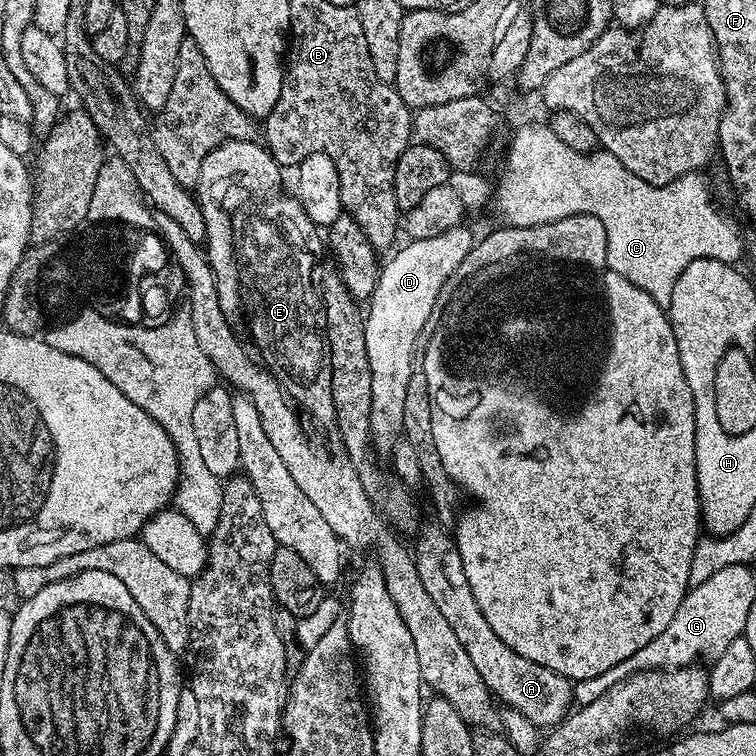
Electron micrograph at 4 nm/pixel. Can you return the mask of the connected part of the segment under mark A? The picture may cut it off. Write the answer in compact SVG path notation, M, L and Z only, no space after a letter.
M421 523L419 532L415 533L416 548L414 547L414 559L418 578L422 578L422 586L430 598L434 598L434 606L442 610L442 615L446 617L446 622L450 625L450 630L454 630L458 642L470 654L470 662L474 662L474 670L482 678L482 682L487 686L493 697L500 699L503 705L518 710L518 714L526 714L530 722L534 722L541 730L551 729L560 723L568 715L574 704L574 684L566 679L562 674L550 670L546 666L538 666L538 662L530 662L530 658L522 658L522 654L514 654L494 630L490 630L490 622L482 618L482 610L478 610L478 602L474 602L474 590L470 590L470 582L466 578L466 570L462 566L462 554L458 554L458 546L453 533L448 532L440 524Z

